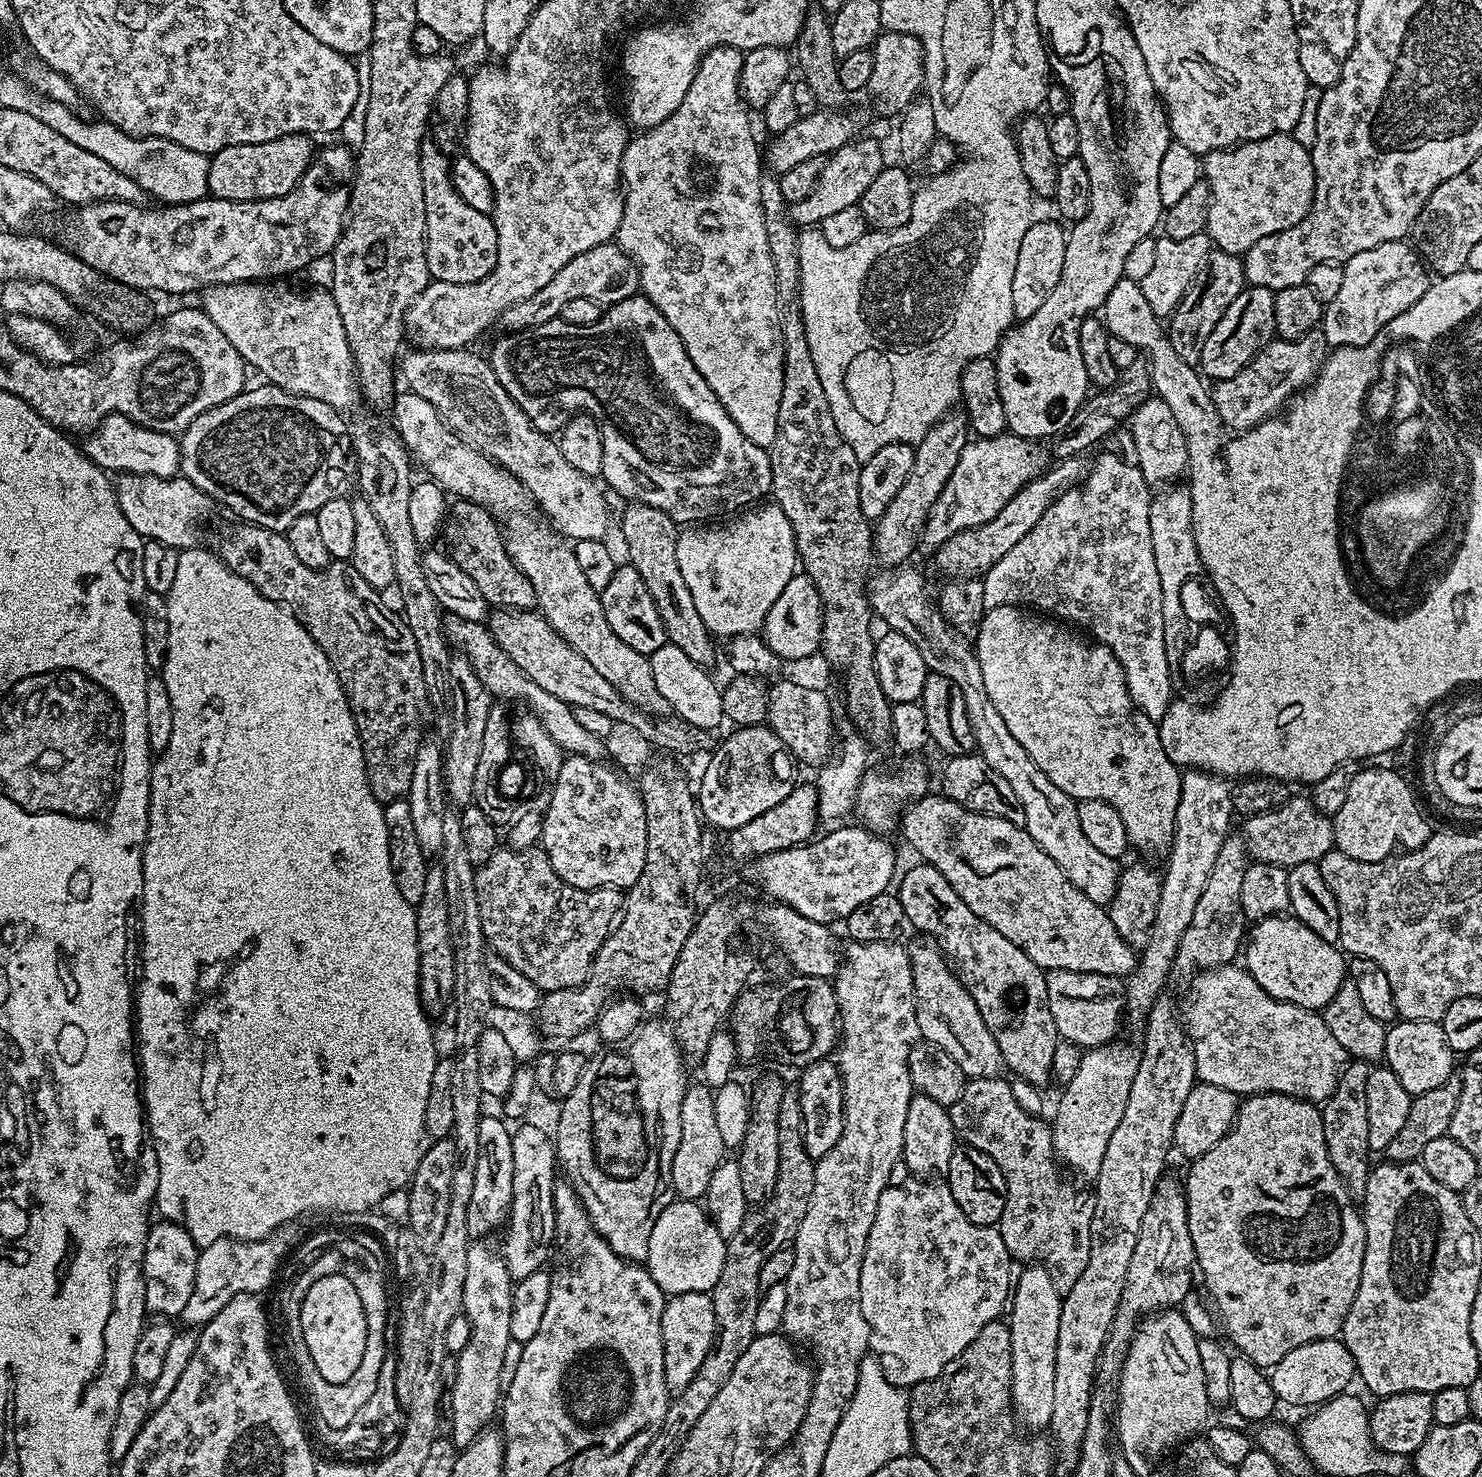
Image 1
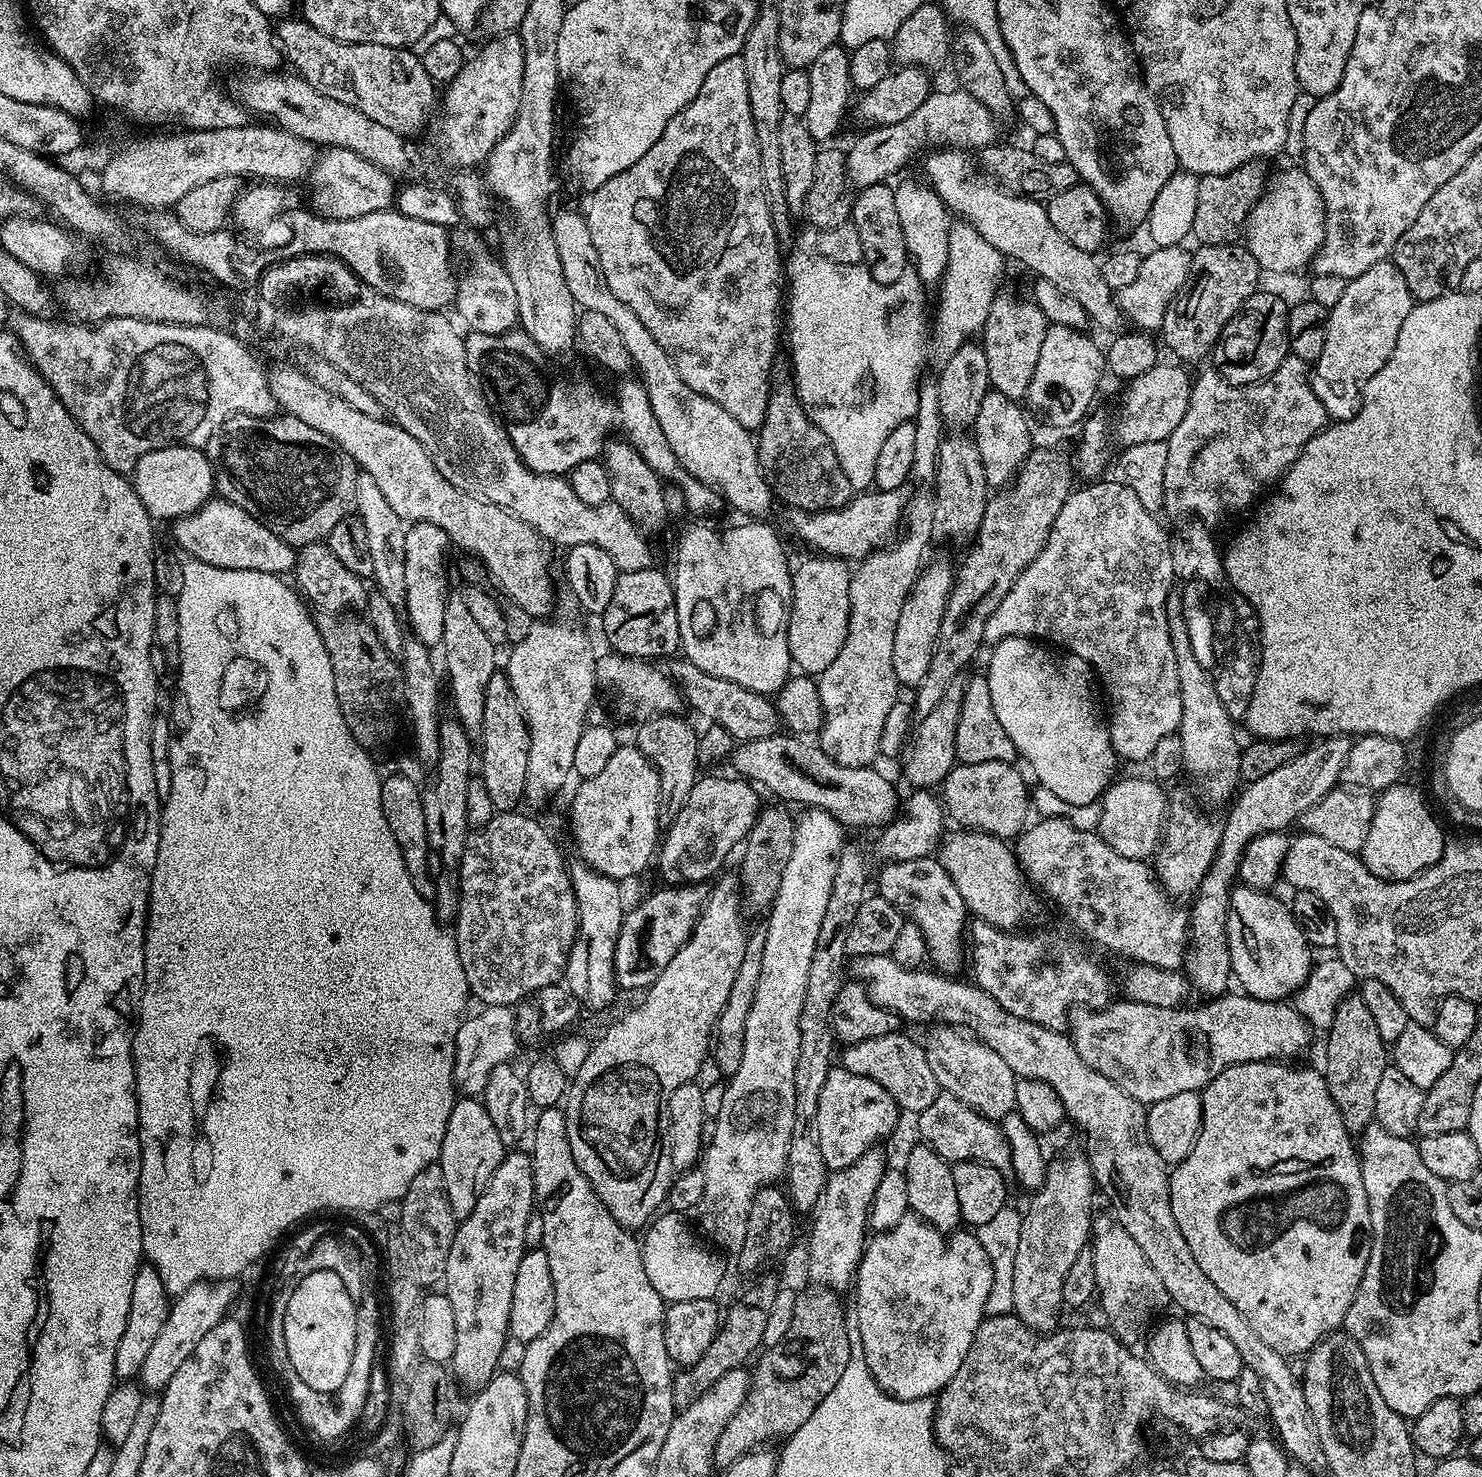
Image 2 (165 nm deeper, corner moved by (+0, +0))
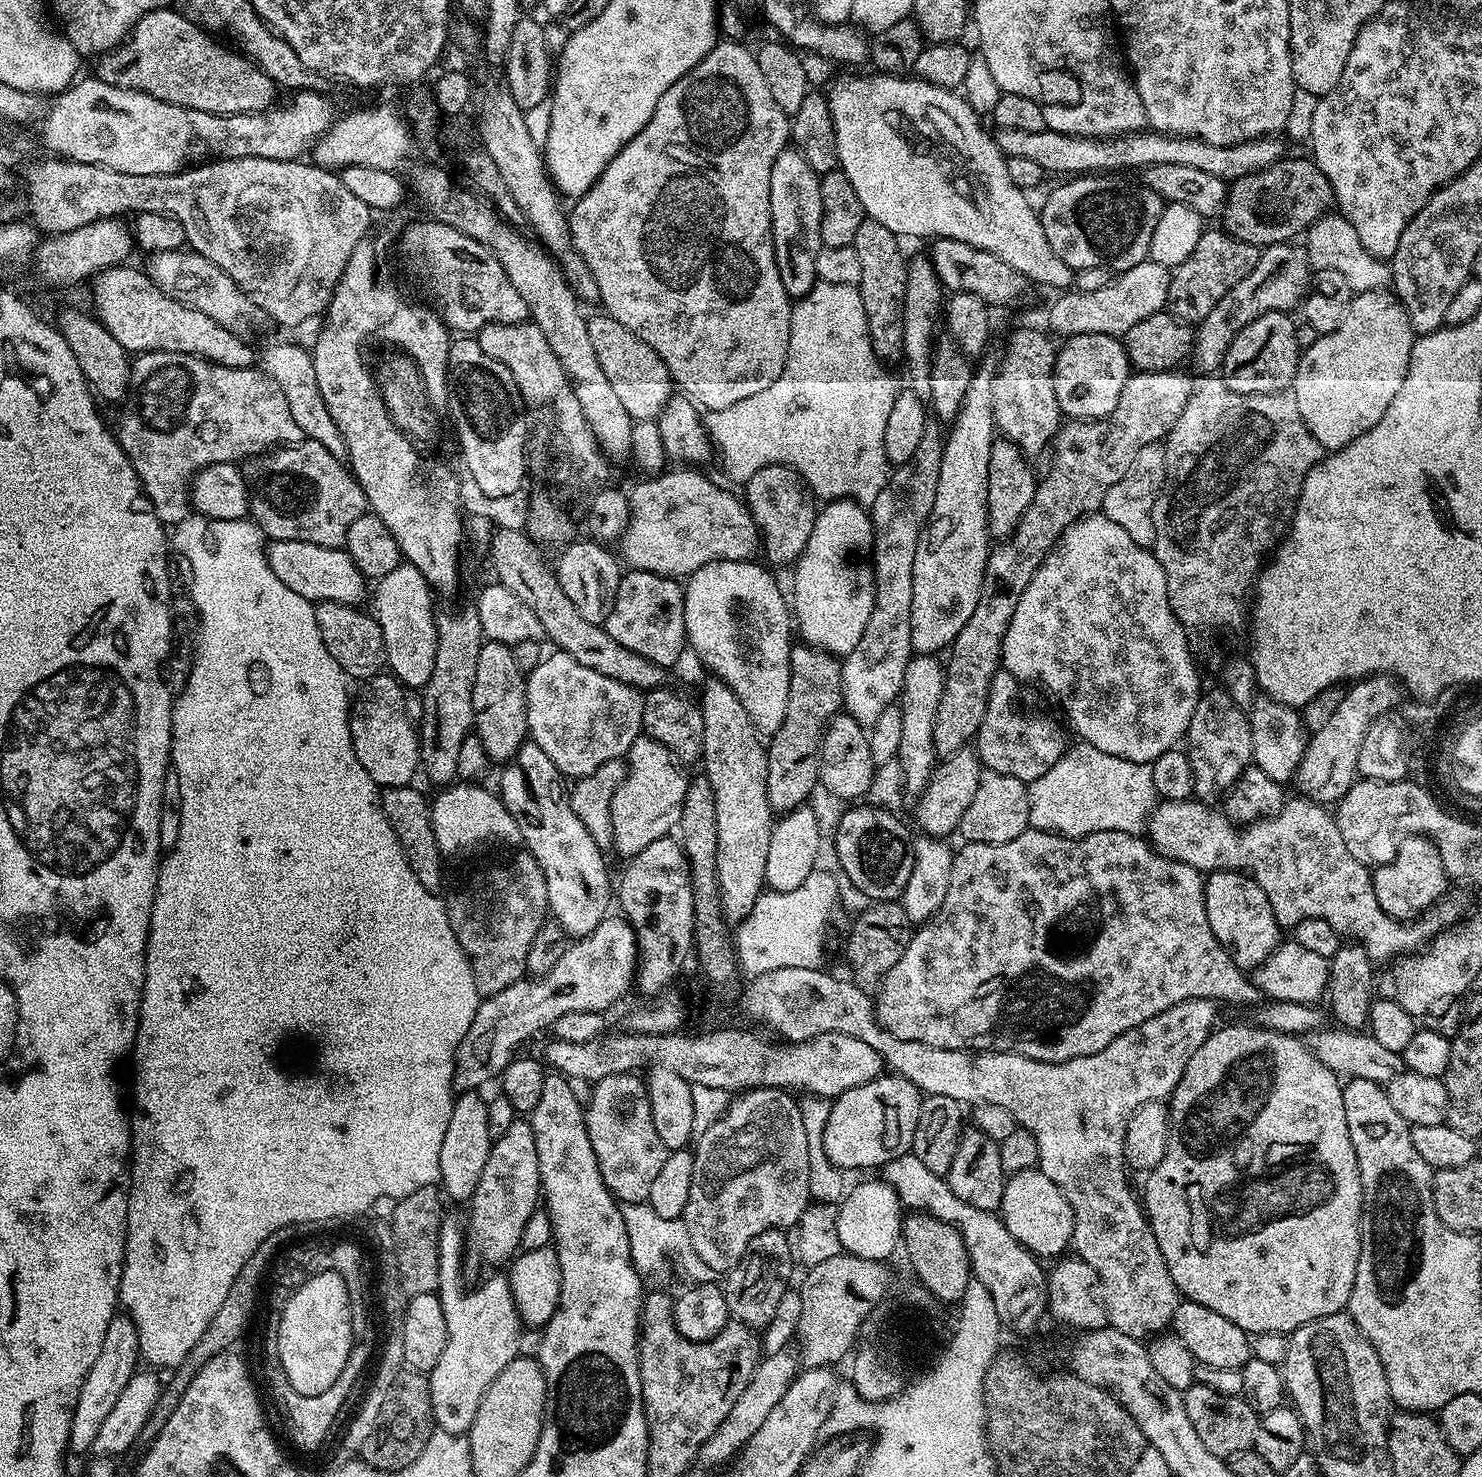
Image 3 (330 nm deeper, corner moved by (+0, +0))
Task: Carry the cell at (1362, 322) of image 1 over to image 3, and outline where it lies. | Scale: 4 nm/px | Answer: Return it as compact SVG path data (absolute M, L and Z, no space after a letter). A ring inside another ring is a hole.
M1391 291L1358 292L1352 297L1350 310L1346 310L1346 318L1342 318L1342 326L1333 332L1320 334L1317 341L1302 352L1290 391L1298 402L1302 422L1306 422L1310 434L1314 434L1324 449L1345 448L1369 432L1382 414L1386 414L1386 406L1390 406L1390 402L1394 402L1394 394L1402 390L1402 382L1410 366L1413 339L1410 318Z

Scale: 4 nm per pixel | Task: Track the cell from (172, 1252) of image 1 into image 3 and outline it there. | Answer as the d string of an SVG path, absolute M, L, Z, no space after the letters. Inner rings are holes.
M126 1314L113 1316L110 1326L106 1326L106 1338L102 1342L102 1350L94 1361L94 1366L90 1366L90 1374L86 1382L82 1382L82 1390L78 1390L78 1402L74 1406L70 1422L69 1453L92 1452L94 1438L98 1438L98 1429L106 1423L110 1409L118 1403L122 1390L126 1390L126 1382L130 1382L140 1363L140 1343L134 1322Z

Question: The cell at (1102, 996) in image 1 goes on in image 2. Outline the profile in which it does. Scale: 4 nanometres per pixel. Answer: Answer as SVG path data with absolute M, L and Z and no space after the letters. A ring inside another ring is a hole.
M1247 994L1232 995L1209 999L1201 1008L1146 1006L1142 1002L1120 998L1106 1008L1076 1010L1070 1016L1072 1044L1090 1070L1098 1070L1102 1078L1110 1078L1110 1082L1122 1086L1122 1090L1139 1104L1151 1106L1162 1102L1162 1098L1174 1098L1174 1094L1200 1092L1231 1064L1292 1058L1288 1056L1298 1055L1314 1035L1313 1029L1291 1003L1259 1000Z

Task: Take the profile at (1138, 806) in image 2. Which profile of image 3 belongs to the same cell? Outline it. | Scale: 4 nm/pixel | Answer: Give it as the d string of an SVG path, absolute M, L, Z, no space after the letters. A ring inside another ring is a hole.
M1195 798L1160 800L1148 818L1146 836L1157 852L1171 860L1186 862L1201 874L1247 870L1252 879L1258 882L1258 886L1262 886L1281 929L1295 929L1302 918L1322 918L1330 922L1330 926L1334 926L1339 936L1362 945L1373 962L1392 962L1399 957L1415 954L1431 944L1437 934L1459 925L1465 919L1464 900L1460 896L1452 896L1453 894L1437 900L1415 920L1395 920L1390 914L1386 914L1386 910L1378 906L1378 898L1374 898L1372 872L1367 864L1358 862L1358 858L1354 858L1354 854L1346 850L1346 842L1342 842L1335 815L1325 805L1303 798L1295 799L1289 799L1278 814L1240 827L1233 824L1223 811L1216 809L1215 812L1212 809L1215 807Z

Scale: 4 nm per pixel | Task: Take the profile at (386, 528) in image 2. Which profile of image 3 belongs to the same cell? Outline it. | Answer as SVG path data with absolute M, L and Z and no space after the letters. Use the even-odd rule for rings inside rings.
M272 342L264 350L261 349L260 366L282 390L282 394L286 397L286 403L290 406L290 414L294 418L294 422L298 422L298 430L302 430L304 437L317 440L319 444L326 446L326 450L330 450L330 454L334 454L334 458L344 460L348 455L346 442L342 438L342 434L338 434L338 426L334 426L334 418L330 418L330 410L326 410L326 402L322 402L311 353L306 348L303 349L290 342Z

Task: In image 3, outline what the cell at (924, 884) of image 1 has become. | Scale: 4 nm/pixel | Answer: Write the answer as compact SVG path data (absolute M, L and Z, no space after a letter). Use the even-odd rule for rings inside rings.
M848 806L836 824L836 860L844 876L872 902L896 902L912 869L912 849L904 824L884 808Z

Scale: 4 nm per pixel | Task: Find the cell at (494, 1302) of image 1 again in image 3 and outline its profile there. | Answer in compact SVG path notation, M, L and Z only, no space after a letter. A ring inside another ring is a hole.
M518 1118L510 1122L502 1135L493 1139L490 1158L486 1158L482 1178L478 1178L478 1186L470 1201L472 1213L468 1216L468 1228L466 1224L463 1267L476 1272L483 1264L507 1265L517 1255L528 1221L537 1215L541 1200L538 1145L534 1142L534 1130L527 1119Z

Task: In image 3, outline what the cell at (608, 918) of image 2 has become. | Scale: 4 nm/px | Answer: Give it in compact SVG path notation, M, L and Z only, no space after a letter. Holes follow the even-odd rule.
M525 742L518 754L503 765L498 795L504 801L506 810L514 818L520 831L523 847L542 866L548 891L548 911L551 919L562 926L569 938L588 936L609 915L608 903L614 900L614 880L608 877L608 866L604 862L605 853L590 838L590 830L582 826L578 814L574 814L570 799L570 788L558 766L543 752L542 747L533 742Z

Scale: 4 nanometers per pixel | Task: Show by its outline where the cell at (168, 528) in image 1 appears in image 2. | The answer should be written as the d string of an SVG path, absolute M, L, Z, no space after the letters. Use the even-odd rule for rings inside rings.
M223 498L206 501L195 512L179 517L171 528L172 536L176 539L175 547L181 553L188 552L184 554L210 566L226 570L258 570L279 577L291 573L296 566L297 549L293 545L274 534L274 530L260 524L258 518L246 514L242 506L231 504Z

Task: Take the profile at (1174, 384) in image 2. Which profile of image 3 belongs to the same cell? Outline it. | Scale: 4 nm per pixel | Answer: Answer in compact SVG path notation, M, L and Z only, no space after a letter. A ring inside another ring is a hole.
M1292 242L1267 245L1261 251L1258 266L1254 266L1238 286L1230 286L1218 306L1214 306L1208 317L1200 321L1194 332L1190 360L1201 368L1201 373L1215 373L1223 365L1230 342L1234 342L1236 335L1250 326L1254 318L1267 312L1291 313L1292 307L1303 301L1310 283L1310 265L1307 251L1296 246Z

